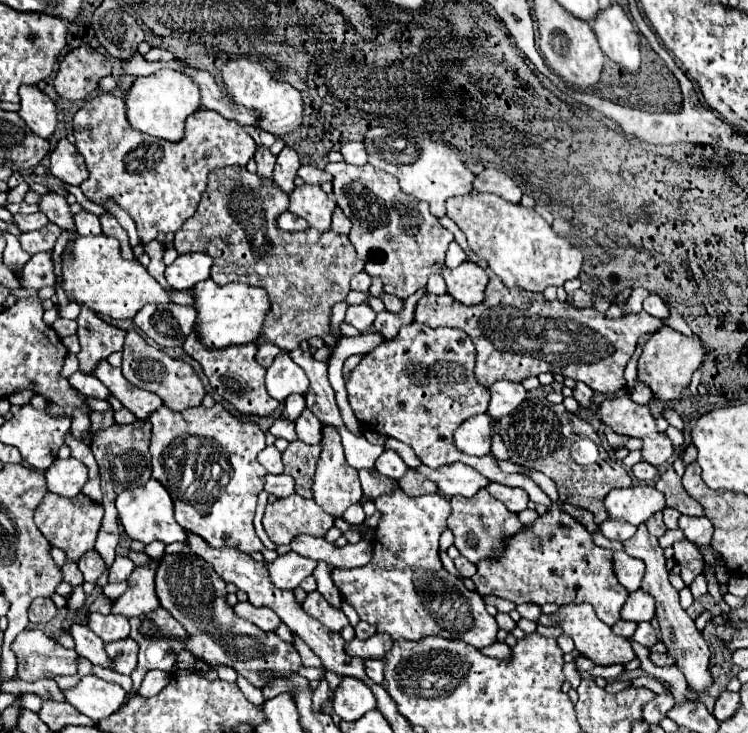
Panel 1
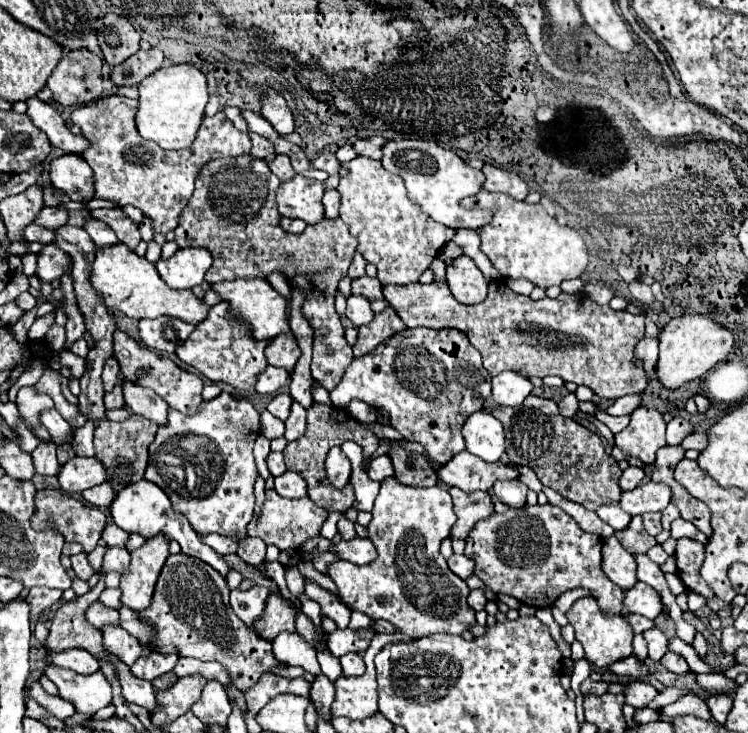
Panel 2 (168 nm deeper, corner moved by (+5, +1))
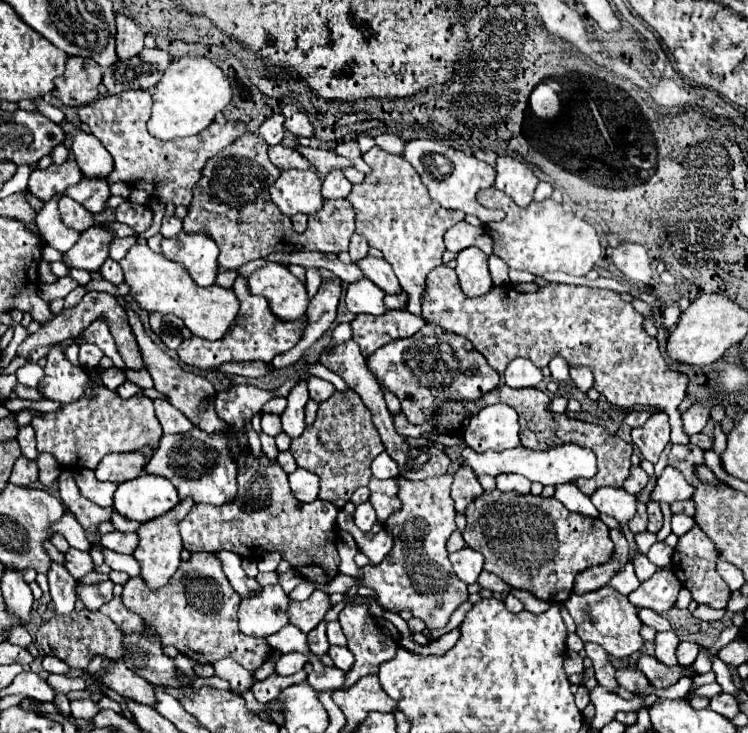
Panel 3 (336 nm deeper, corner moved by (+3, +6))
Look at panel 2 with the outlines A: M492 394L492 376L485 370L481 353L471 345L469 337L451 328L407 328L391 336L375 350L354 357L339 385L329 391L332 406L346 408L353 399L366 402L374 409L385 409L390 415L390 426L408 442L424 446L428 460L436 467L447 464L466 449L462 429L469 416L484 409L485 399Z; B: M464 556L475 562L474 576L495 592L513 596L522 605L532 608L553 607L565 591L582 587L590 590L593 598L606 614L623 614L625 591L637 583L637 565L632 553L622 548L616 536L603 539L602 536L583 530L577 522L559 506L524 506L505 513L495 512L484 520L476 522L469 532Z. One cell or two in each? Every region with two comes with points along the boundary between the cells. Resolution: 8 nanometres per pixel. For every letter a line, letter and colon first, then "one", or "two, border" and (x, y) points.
A: one
B: two, border (604, 539), (601, 546), (600, 568), (606, 577), (624, 591)

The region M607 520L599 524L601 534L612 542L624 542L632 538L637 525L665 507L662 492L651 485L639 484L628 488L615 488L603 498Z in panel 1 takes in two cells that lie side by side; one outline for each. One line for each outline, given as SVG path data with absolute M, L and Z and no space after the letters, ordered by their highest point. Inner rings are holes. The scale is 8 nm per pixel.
M639 484L628 488L615 488L609 491L603 498L607 520L624 521L630 525L645 524L645 521L656 512L662 512L665 507L665 497L662 492L651 485Z
M605 520L599 524L601 534L612 542L624 542L632 538L637 531L637 526L626 524L624 521Z

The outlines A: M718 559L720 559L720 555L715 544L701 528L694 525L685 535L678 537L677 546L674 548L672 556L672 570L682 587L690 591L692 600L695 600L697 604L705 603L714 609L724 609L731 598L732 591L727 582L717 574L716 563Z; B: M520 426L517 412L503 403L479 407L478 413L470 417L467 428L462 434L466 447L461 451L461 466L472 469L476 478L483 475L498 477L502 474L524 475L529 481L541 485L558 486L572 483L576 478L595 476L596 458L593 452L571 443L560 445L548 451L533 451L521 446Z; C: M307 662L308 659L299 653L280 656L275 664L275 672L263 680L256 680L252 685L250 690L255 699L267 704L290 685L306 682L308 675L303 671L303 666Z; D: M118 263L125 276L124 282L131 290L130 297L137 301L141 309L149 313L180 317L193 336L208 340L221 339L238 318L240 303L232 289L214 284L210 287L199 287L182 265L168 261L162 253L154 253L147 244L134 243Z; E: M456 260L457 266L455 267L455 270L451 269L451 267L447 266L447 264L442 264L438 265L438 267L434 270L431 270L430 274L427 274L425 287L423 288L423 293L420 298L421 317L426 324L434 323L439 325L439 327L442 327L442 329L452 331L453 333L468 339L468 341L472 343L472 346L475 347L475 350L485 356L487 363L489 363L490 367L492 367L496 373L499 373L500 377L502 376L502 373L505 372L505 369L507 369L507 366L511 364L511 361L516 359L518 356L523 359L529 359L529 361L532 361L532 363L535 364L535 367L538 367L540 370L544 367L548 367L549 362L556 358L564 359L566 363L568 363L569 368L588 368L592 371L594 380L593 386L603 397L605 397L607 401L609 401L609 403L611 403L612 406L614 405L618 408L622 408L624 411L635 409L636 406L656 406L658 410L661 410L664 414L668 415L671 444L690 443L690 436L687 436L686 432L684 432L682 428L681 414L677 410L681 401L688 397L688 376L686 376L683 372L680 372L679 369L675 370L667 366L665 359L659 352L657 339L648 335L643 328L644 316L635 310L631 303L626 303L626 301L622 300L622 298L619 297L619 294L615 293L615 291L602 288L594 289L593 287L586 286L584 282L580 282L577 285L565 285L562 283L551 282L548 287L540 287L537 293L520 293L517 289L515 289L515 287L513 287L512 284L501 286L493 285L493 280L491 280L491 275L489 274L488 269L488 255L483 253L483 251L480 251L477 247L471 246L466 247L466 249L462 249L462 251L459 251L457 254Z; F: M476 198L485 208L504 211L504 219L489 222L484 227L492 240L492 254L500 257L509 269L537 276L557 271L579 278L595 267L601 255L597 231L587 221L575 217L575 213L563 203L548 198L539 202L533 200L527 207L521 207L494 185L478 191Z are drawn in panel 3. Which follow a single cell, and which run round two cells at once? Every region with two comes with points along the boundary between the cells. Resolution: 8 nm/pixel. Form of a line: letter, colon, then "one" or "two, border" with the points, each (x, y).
A: one
B: two, border (520, 445), (505, 450), (484, 450), (481, 452), (472, 450), (467, 446)
C: two, border (302, 670), (285, 675), (275, 672)
D: one
E: two, border (454, 270), (458, 284), (466, 296), (480, 296), (492, 284)
F: one

